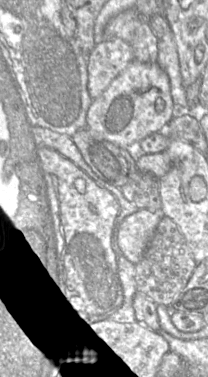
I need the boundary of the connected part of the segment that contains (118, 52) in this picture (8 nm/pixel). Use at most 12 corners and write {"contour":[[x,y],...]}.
{"contour":[[121,39],[102,41],[87,56],[94,100],[134,59]]}

